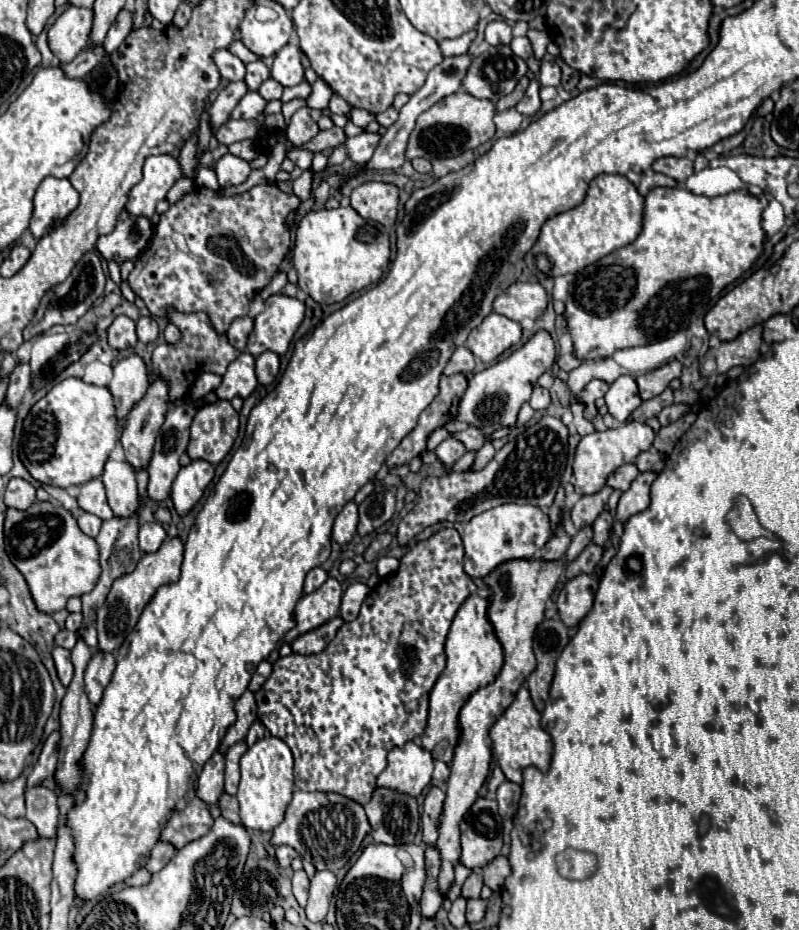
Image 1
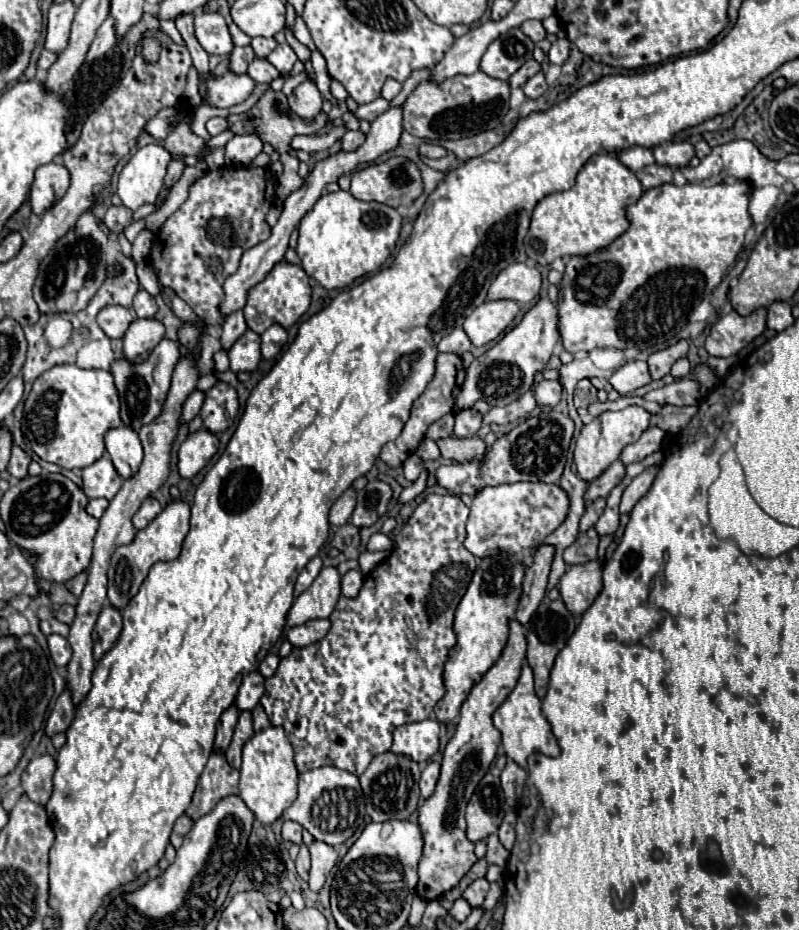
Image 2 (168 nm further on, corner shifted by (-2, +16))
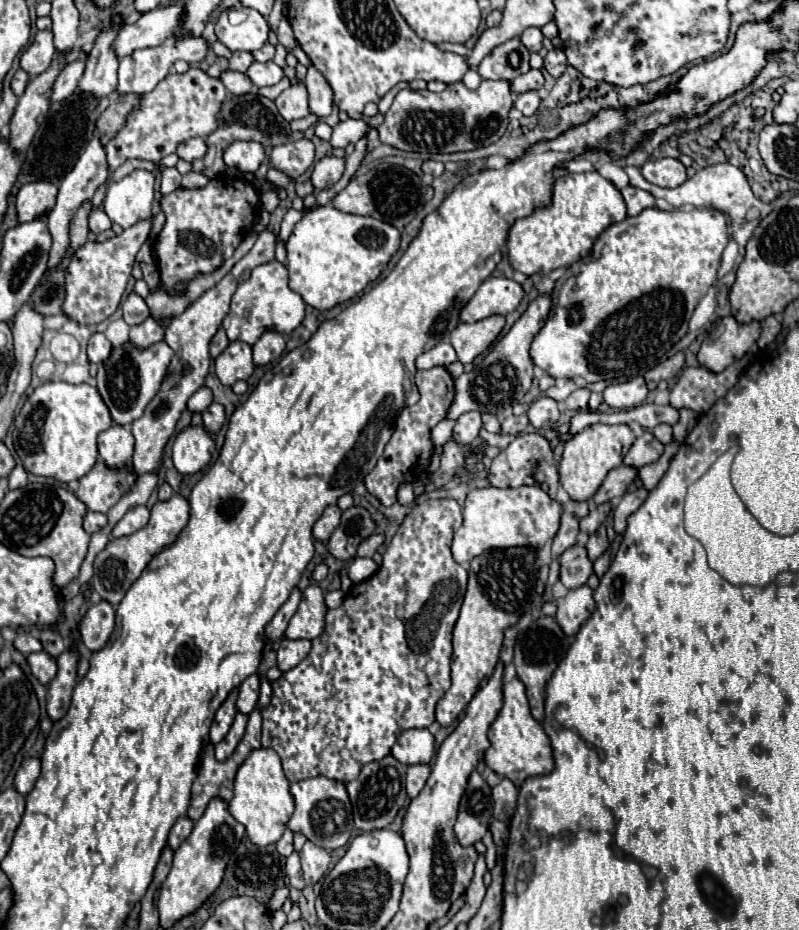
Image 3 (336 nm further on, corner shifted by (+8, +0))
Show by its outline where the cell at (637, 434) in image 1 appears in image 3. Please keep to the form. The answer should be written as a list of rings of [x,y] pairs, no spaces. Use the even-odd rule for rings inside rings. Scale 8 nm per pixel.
[[[593,424],[587,426],[583,432],[573,436],[563,450],[563,458],[559,462],[559,478],[563,488],[573,500],[589,500],[601,482],[605,480],[607,472],[623,464],[623,456],[629,452],[629,448],[635,442],[635,434],[627,424]]]

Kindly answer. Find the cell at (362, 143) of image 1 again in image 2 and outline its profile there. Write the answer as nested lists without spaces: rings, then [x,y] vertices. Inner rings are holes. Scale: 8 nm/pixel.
[[[349,130],[343,138],[341,138],[341,150],[343,152],[353,152],[353,150],[357,150],[361,144],[365,142],[365,134],[363,132],[353,132],[353,130]]]

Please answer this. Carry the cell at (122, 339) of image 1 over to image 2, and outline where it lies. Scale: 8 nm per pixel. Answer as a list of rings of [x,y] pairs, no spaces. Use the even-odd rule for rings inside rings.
[[[109,306],[109,308],[103,308],[97,316],[97,322],[99,322],[99,328],[107,334],[107,338],[111,340],[117,340],[117,338],[123,338],[125,330],[129,328],[133,316],[129,314],[127,308],[121,308],[121,306]]]

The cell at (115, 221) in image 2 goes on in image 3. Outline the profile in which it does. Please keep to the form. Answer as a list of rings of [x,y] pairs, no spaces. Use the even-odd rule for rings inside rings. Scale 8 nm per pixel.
[[[93,210],[93,212],[89,214],[89,230],[91,230],[93,234],[101,234],[101,232],[111,230],[111,220],[109,220],[109,216],[107,216],[105,212],[101,212],[101,210]]]

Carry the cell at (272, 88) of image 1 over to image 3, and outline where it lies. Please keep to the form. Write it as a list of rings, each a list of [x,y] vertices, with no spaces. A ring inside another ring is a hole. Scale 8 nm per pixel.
[[[227,70],[221,74],[221,82],[225,84],[225,88],[235,94],[235,96],[243,96],[243,94],[249,94],[253,84],[251,80],[247,78],[247,74],[241,74],[241,72],[233,72],[233,70]]]

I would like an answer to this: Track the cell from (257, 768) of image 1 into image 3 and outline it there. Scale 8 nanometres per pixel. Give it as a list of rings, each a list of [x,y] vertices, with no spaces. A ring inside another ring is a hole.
[[[259,748],[251,752],[239,766],[235,776],[235,796],[229,802],[231,816],[241,822],[253,844],[267,846],[279,840],[285,824],[293,812],[293,796],[289,792],[289,782],[283,774],[281,760],[275,750]]]

